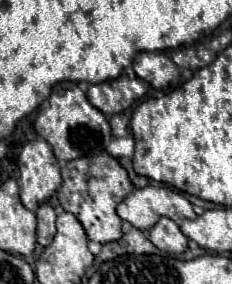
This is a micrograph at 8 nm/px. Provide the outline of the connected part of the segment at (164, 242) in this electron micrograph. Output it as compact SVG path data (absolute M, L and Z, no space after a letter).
M170 218L158 220L158 224L150 230L150 242L156 248L172 254L182 254L188 248L188 238L180 232L178 224Z

